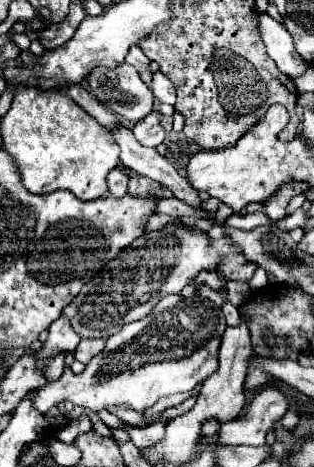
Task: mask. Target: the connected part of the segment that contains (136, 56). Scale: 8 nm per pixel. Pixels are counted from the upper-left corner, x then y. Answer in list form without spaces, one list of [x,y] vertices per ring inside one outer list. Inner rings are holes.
[[[132,46],[128,56],[126,56],[126,62],[132,64],[138,72],[140,72],[140,78],[150,86],[150,80],[152,80],[152,72],[150,72],[150,60],[144,56],[144,52],[138,48],[138,46]]]

